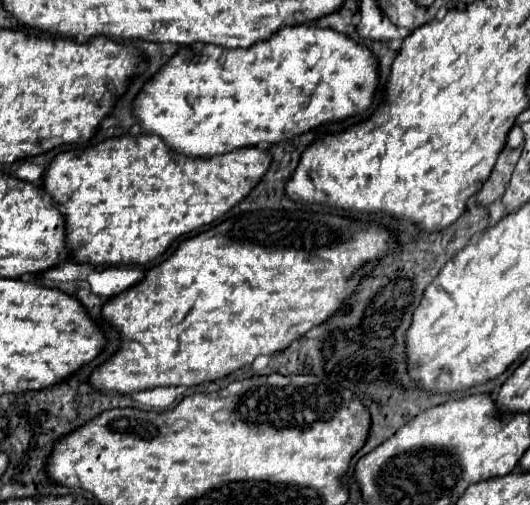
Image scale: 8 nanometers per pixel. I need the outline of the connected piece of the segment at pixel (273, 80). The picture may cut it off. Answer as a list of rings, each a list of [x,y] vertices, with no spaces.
[[[313,24],[287,26],[269,40],[247,50],[227,50],[211,44],[181,48],[173,60],[145,84],[135,98],[133,114],[147,132],[161,136],[173,150],[193,158],[211,158],[237,148],[277,144],[315,130],[321,124],[335,124],[363,116],[371,108],[379,86],[377,66],[371,50],[345,34]]]

